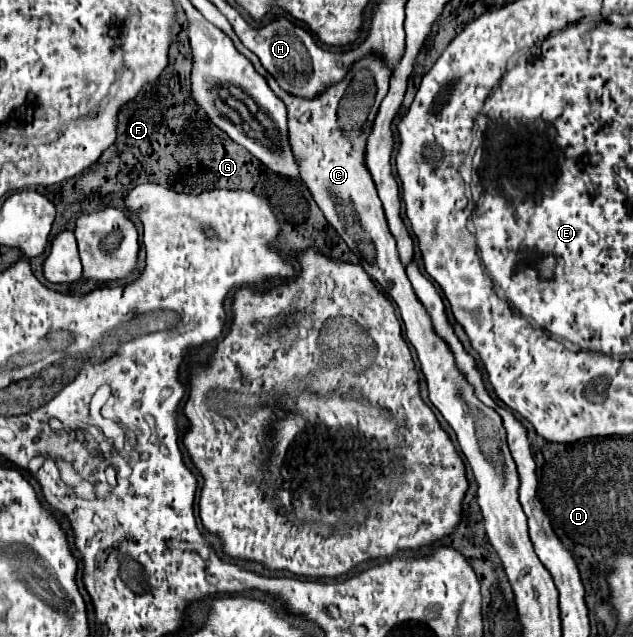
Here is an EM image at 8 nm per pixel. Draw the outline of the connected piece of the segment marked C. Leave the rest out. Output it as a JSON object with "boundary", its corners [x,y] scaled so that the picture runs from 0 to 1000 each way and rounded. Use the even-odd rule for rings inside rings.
{"boundary":[[[580,88],[564,97],[542,129],[523,135],[510,151],[494,157],[466,154],[447,144],[441,135],[428,138],[434,151],[441,151],[441,157],[447,157],[453,166],[460,239],[472,257],[476,283],[488,295],[517,349],[545,377],[551,392],[573,408],[567,411],[573,424],[596,446],[602,446],[602,452],[630,480],[633,499],[640,505],[643,534],[659,549],[665,581],[675,593],[678,628],[719,675],[728,710],[735,713],[757,757],[754,788],[766,813],[769,845],[791,876],[795,895],[814,932],[820,967],[883,967],[880,923],[874,917],[870,901],[848,876],[836,848],[833,810],[820,791],[817,776],[820,744],[798,694],[795,659],[779,641],[766,637],[750,622],[744,603],[722,578],[719,559],[712,559],[712,546],[706,546],[706,537],[700,537],[697,527],[690,527],[690,521],[681,515],[681,496],[675,496],[675,487],[668,484],[668,477],[662,477],[662,468],[649,452],[649,443],[630,408],[624,374],[611,358],[611,342],[596,308],[592,286],[586,283],[586,273],[577,264],[573,245],[580,214],[586,210],[586,195],[596,182],[599,163],[615,141],[615,107],[608,104],[608,97],[589,97],[589,91],[592,88]],[[596,110],[605,113],[602,138],[592,129],[592,122],[599,122]],[[539,157],[545,163],[545,173],[555,176],[551,192],[536,188]],[[539,330],[558,330],[558,336],[542,336]]]}

